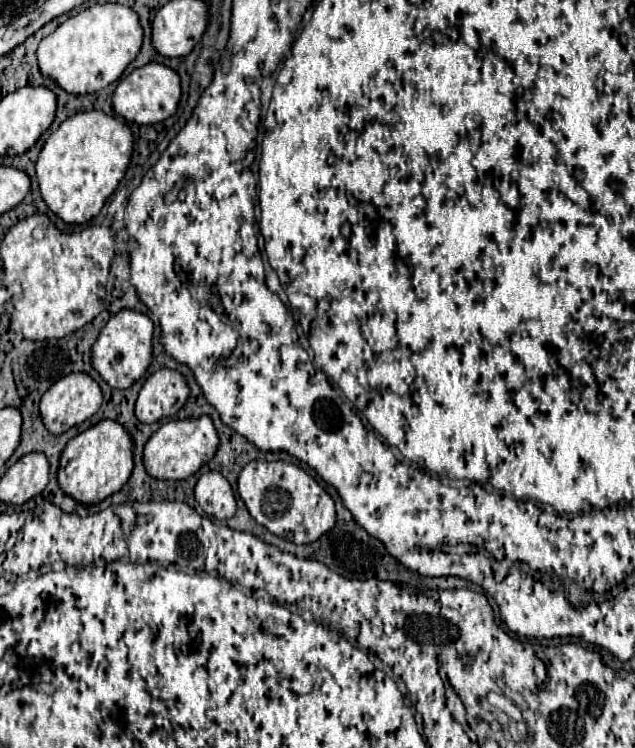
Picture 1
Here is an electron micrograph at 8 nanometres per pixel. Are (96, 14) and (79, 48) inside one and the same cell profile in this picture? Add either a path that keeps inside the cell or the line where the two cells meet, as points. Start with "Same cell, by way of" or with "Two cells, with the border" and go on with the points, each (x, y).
Same cell, by way of (87, 32)

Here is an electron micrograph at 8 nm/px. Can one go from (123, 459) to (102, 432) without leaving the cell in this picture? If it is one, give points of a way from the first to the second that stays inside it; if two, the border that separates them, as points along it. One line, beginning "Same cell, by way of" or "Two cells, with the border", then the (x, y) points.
Same cell, by way of (108, 447)

